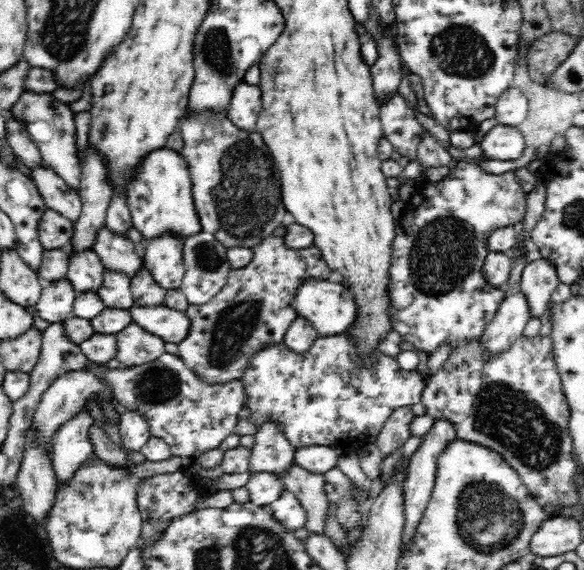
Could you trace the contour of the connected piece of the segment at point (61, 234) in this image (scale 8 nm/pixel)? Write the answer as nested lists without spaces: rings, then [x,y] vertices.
[[[48,208],[39,223],[40,244],[44,250],[64,249],[72,237],[74,226],[68,218]]]

